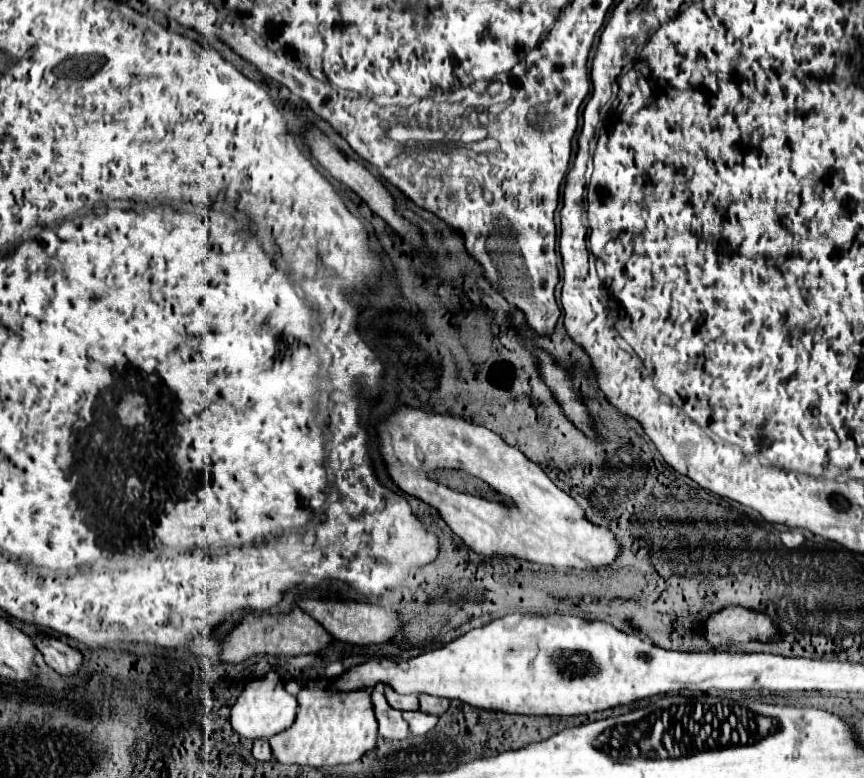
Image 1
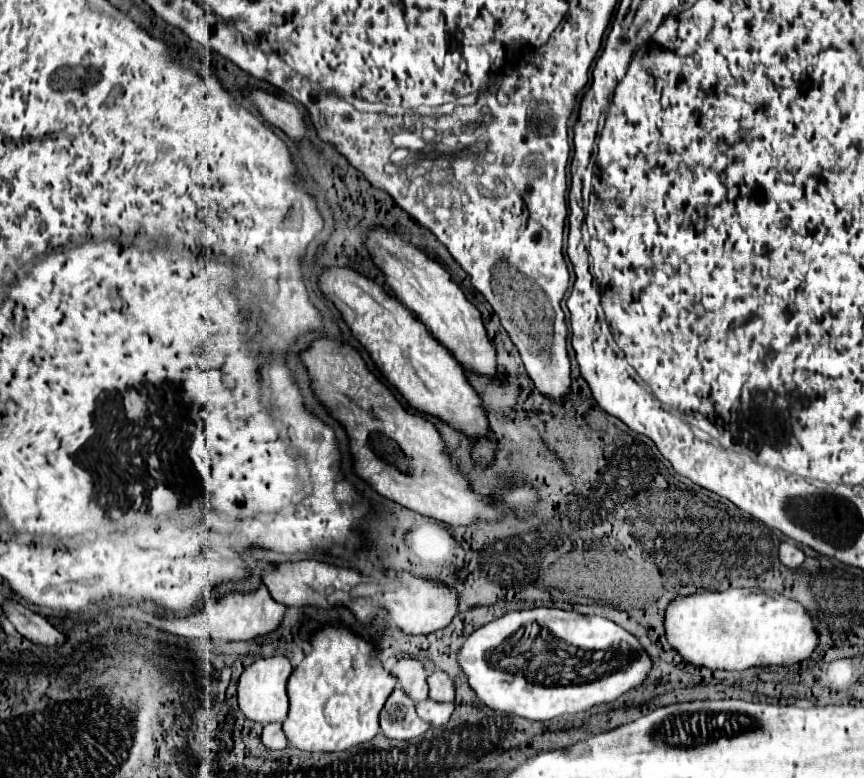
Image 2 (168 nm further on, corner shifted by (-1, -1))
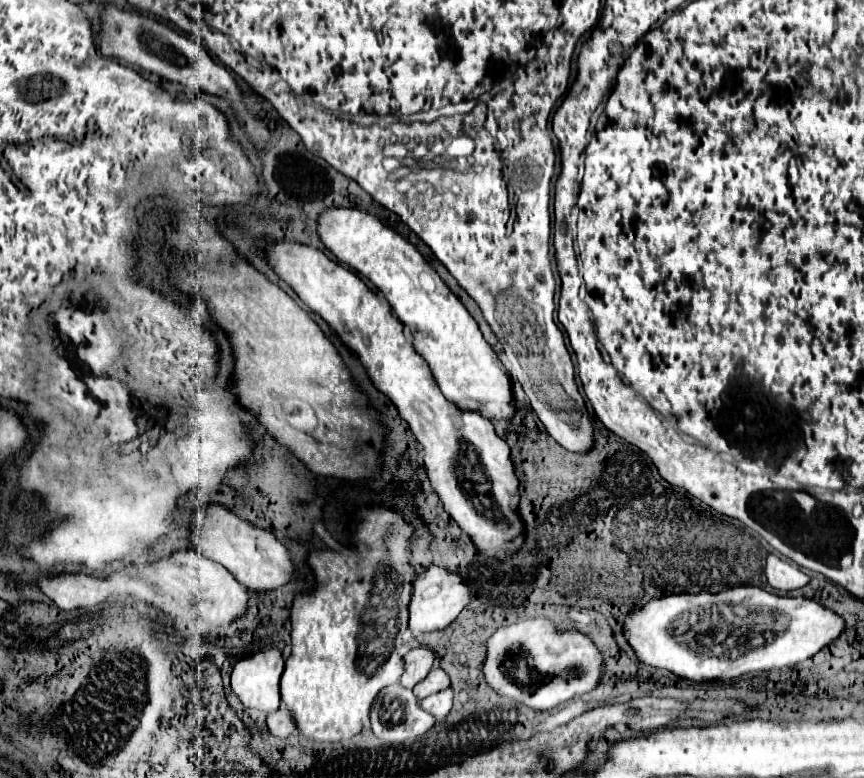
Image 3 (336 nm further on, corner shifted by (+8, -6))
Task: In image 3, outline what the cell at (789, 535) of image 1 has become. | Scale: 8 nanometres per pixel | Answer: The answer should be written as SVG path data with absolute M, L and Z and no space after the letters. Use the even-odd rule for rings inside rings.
M775 554L767 556L765 576L767 576L769 586L773 586L777 590L795 590L795 588L801 588L811 578L805 572L801 572L801 568L795 566L793 562L783 560L783 558L775 556Z

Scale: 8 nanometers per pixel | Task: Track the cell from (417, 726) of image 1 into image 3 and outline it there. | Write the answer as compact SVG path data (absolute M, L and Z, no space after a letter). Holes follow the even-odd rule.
M447 688L443 692L427 696L419 704L421 704L421 708L425 708L425 712L435 716L437 720L443 720L449 714L449 710L451 710L451 702L453 702L453 690Z

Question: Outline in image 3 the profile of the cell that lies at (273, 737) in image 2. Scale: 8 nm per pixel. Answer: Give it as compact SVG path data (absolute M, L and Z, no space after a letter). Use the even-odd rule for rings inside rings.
M279 708L277 712L267 716L267 728L277 738L287 738L295 732L295 724L293 724L293 720L285 708Z

